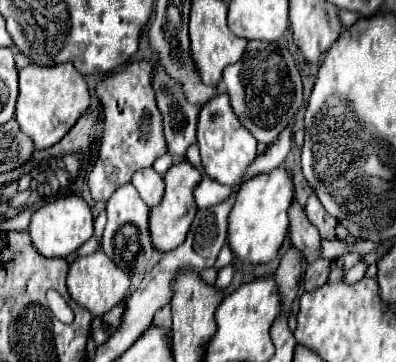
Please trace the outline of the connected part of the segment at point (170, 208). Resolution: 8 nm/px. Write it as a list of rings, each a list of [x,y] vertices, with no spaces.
[[[179,161],[163,175],[163,179],[165,179],[165,193],[163,193],[159,207],[155,207],[151,211],[149,229],[151,229],[151,241],[155,243],[155,249],[167,253],[167,251],[173,251],[175,247],[179,247],[183,243],[183,239],[187,237],[187,231],[197,213],[193,191],[201,183],[203,173],[197,167],[193,167],[189,161]]]

